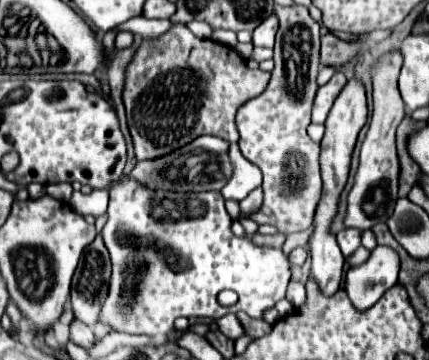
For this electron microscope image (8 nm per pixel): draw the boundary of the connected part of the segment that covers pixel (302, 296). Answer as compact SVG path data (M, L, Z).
M290 283L288 285L288 295L286 295L286 299L296 307L296 309L300 309L304 303L306 303L306 287L302 285L302 283Z

